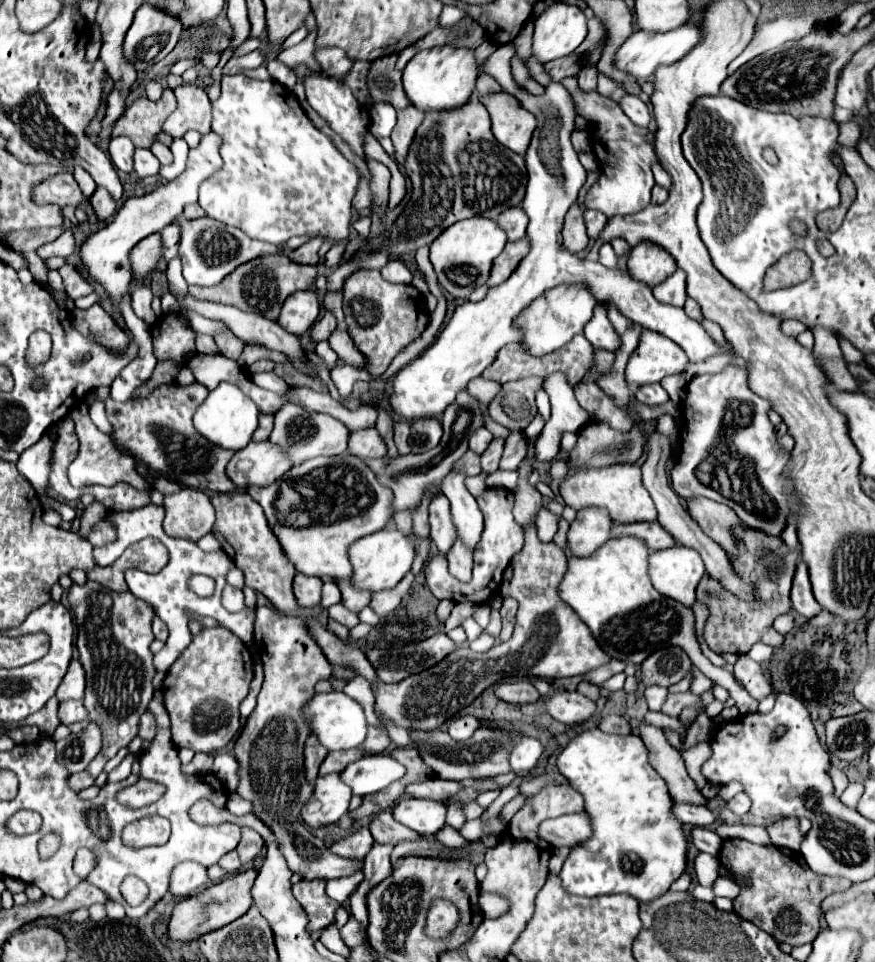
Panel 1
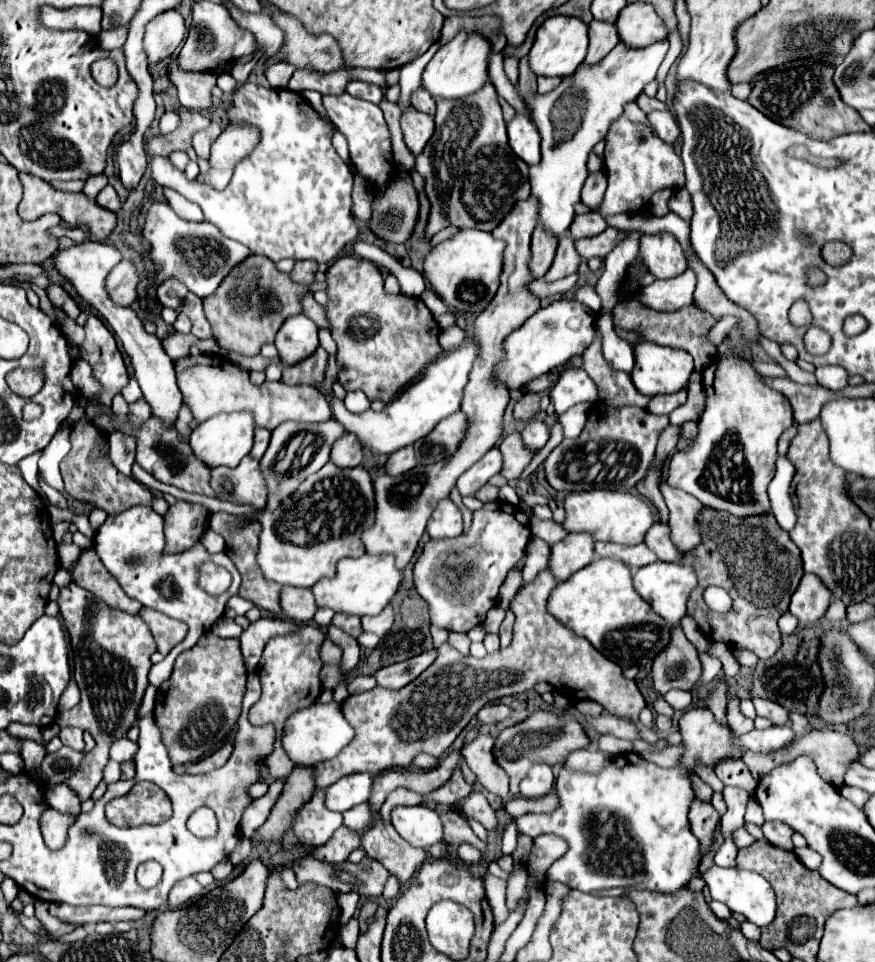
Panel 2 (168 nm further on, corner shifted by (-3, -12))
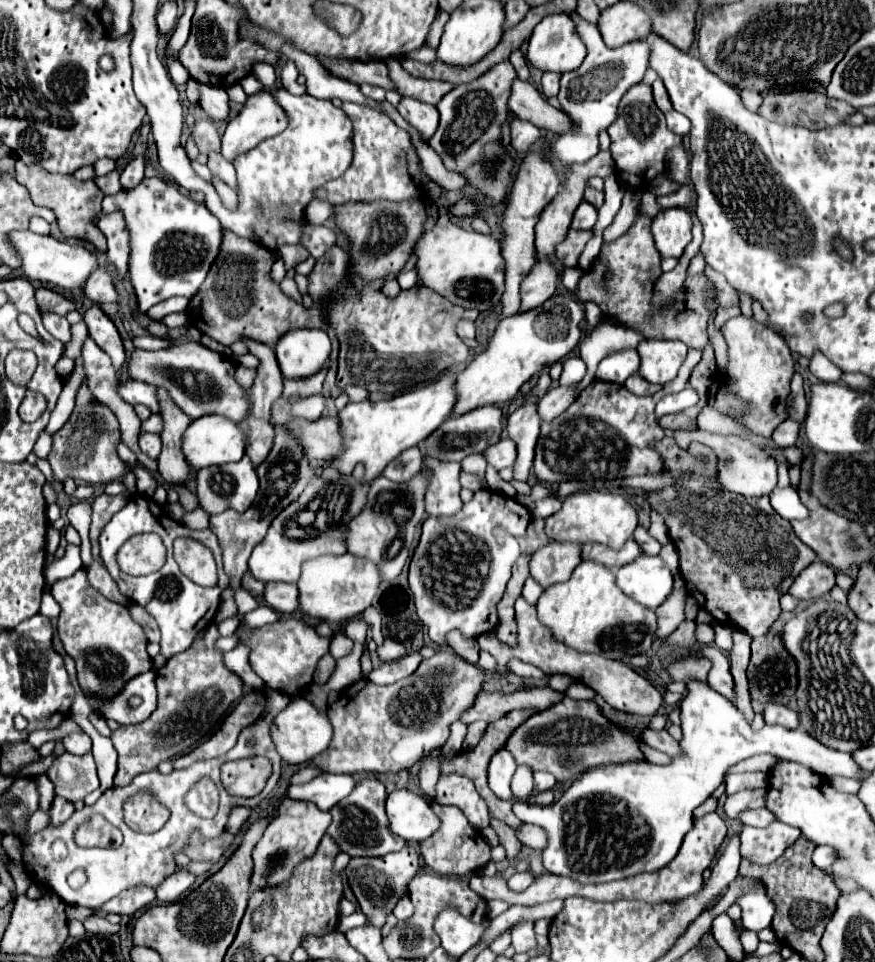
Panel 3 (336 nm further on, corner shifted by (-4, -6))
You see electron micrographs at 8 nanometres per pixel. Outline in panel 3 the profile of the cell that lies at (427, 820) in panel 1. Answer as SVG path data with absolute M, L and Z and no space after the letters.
M395 790L389 794L387 816L391 830L413 844L429 838L441 826L441 820L433 812L431 802L411 790Z

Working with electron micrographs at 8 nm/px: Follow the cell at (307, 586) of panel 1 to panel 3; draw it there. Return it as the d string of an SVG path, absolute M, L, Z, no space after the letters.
M267 582L263 600L267 606L281 614L293 614L299 610L299 590L297 584L287 582Z

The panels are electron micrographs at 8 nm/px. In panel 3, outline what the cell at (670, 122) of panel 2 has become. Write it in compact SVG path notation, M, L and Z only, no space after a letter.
M675 110L667 112L667 114L665 114L665 118L667 118L667 126L669 126L669 130L671 130L671 132L675 132L675 134L679 134L679 136L685 136L685 134L687 134L687 130L691 128L689 118L687 118L687 116L683 116L683 114L679 114L679 112L675 112Z

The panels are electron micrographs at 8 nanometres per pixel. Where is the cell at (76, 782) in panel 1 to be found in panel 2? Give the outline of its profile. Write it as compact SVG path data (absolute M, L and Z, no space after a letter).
M56 784L56 786L46 786L44 790L48 806L52 806L58 812L64 814L80 814L80 798L66 786L66 784Z

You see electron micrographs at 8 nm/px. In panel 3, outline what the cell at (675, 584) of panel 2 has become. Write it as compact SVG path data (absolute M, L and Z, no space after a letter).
M641 554L635 562L619 568L617 586L635 602L655 610L673 590L673 574L659 556Z

